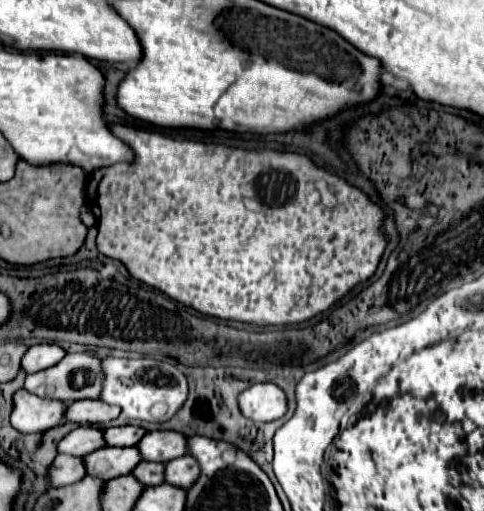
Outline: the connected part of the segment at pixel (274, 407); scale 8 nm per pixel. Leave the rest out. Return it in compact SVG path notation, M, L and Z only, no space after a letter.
M257 383L247 387L237 397L241 413L251 421L275 421L285 415L285 393L273 383Z

